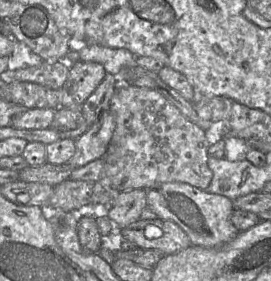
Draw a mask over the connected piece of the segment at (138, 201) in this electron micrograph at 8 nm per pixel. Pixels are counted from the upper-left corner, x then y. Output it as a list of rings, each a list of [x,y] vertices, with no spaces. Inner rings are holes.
[[[134,189],[115,194],[108,218],[118,229],[125,228],[140,219],[147,207],[147,194],[144,189]]]

